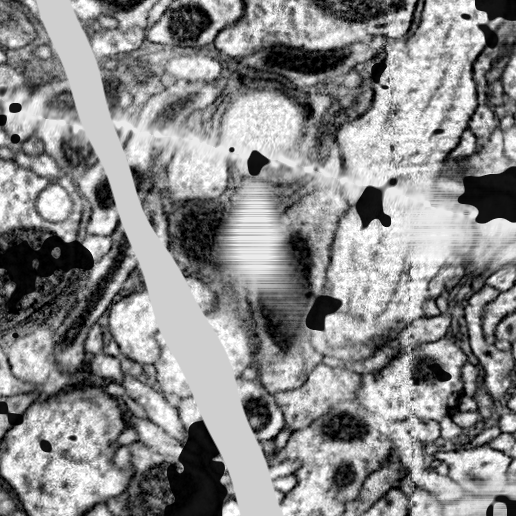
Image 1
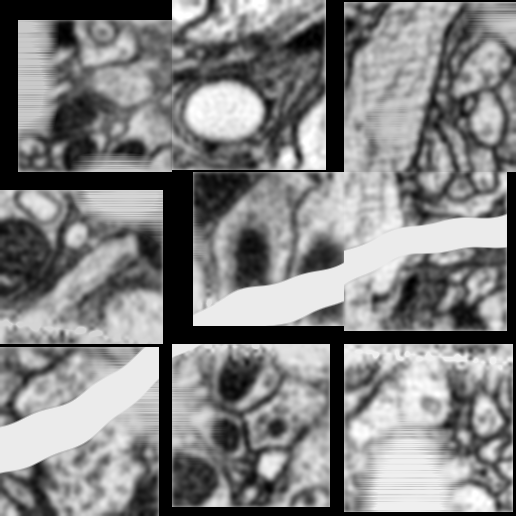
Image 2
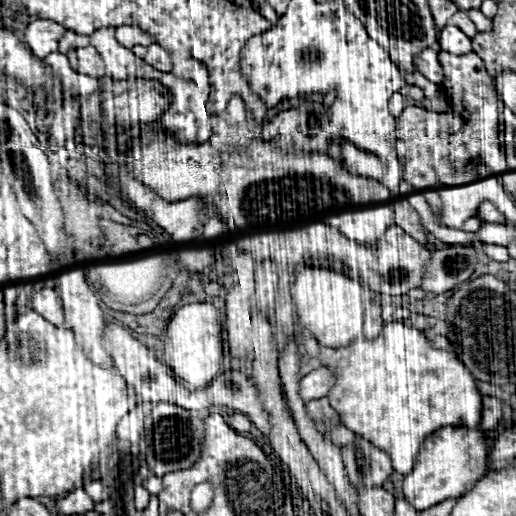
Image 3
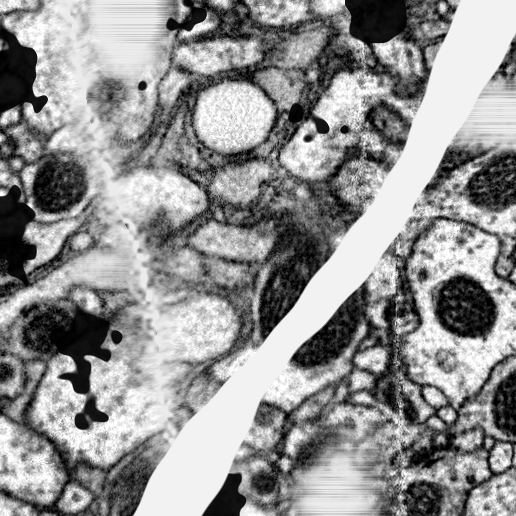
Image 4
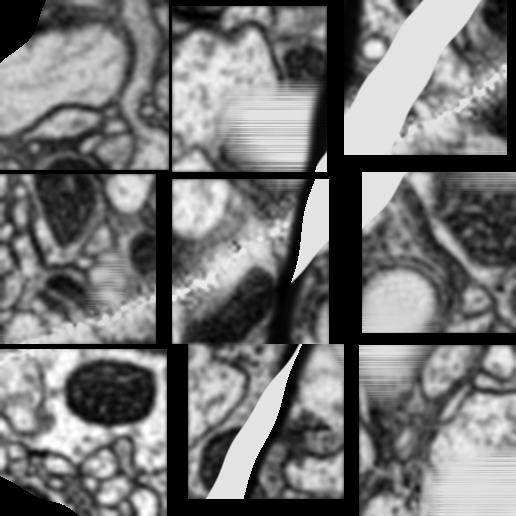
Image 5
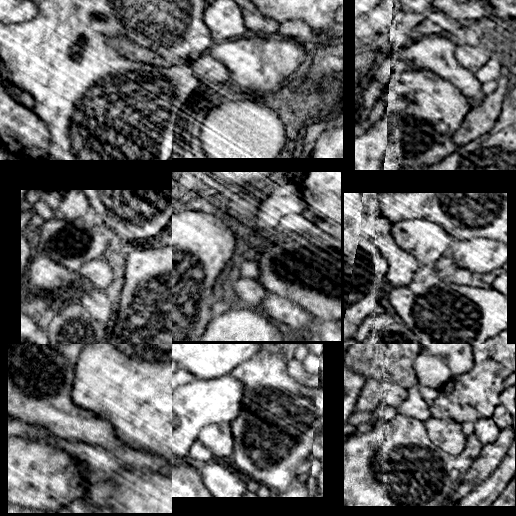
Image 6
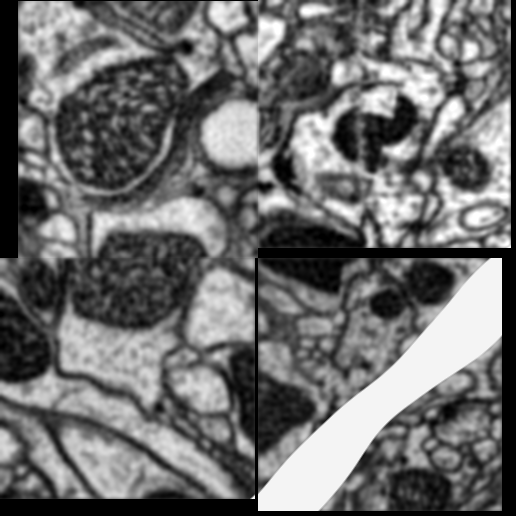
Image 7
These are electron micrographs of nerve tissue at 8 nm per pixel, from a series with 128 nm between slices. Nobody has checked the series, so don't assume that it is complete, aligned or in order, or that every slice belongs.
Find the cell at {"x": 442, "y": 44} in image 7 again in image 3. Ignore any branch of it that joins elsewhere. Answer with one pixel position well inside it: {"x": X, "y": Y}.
{"x": 88, "y": 61}

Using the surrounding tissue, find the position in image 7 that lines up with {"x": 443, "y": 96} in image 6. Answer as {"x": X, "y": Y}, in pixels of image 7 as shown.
{"x": 417, "y": 81}

